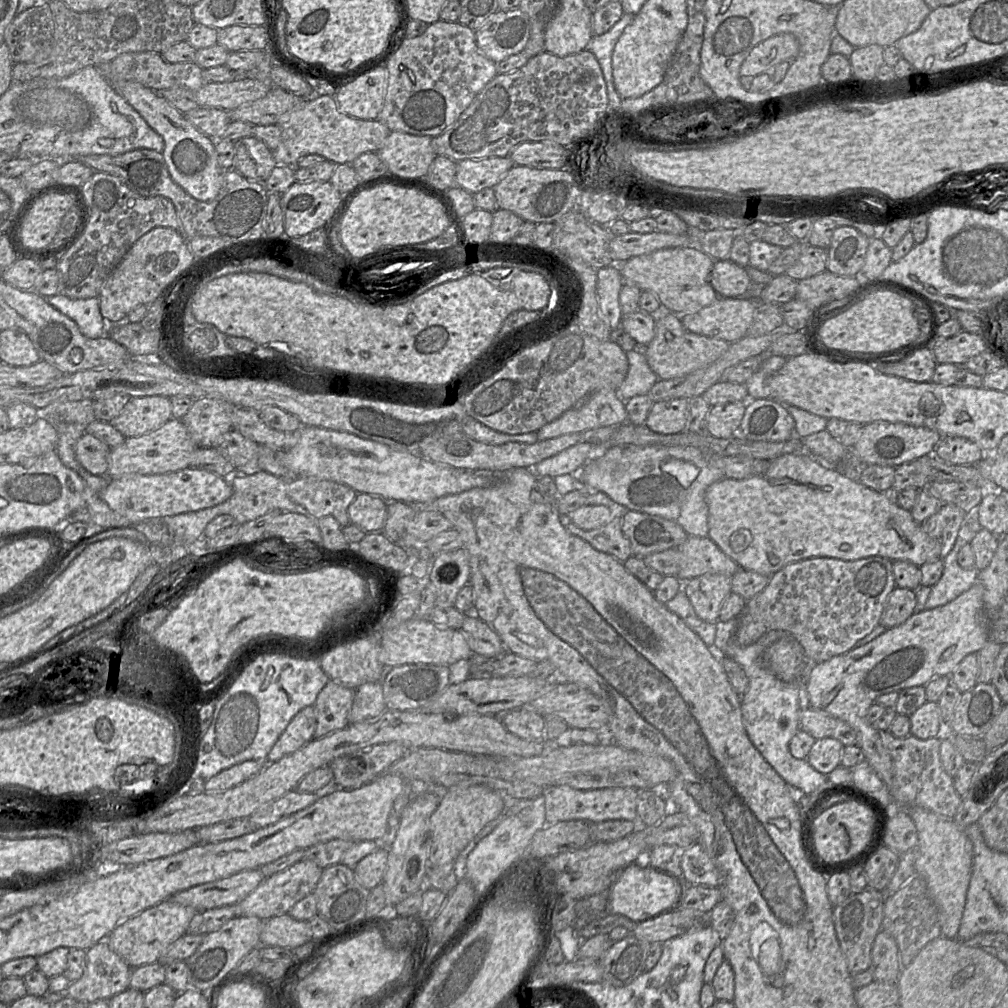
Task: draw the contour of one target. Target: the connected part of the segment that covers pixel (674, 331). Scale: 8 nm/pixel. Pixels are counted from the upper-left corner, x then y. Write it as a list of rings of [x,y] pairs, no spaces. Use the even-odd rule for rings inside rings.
[[[660,303],[660,310],[657,313],[651,314],[654,319],[657,319],[655,324],[655,336],[653,340],[643,348],[648,365],[651,370],[657,375],[660,380],[670,380],[690,374],[698,369],[704,368],[707,365],[716,361],[728,349],[729,344],[723,340],[709,338],[688,331],[682,324],[680,316],[670,311],[663,310]]]

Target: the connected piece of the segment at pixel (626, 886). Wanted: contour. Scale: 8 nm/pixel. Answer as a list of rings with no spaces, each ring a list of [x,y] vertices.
[[[638,866],[621,868],[616,880],[608,890],[607,912],[625,916],[640,923],[657,916],[670,906],[677,895],[676,884],[665,875]]]

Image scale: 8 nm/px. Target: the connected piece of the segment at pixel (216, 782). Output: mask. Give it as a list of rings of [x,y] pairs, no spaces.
[[[248,760],[222,770],[206,780],[205,792],[223,792],[257,775],[267,764],[266,761]]]

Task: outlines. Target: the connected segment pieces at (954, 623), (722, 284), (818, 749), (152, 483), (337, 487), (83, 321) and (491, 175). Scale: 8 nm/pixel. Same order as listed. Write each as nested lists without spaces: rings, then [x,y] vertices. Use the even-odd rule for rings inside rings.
[[[976,582],[969,590],[949,603],[933,609],[915,612],[904,623],[887,629],[863,646],[854,647],[846,653],[820,663],[811,663],[811,669],[805,682],[809,706],[845,721],[855,730],[857,745],[862,749],[865,760],[888,789],[893,777],[892,760],[882,744],[881,732],[866,719],[869,707],[882,694],[899,692],[913,686],[925,686],[937,676],[950,677],[966,655],[979,652],[988,641],[989,633],[983,603],[983,586]]]
[[[730,259],[718,261],[709,271],[709,283],[719,296],[744,295],[750,285],[746,267]]]
[[[834,738],[816,739],[806,760],[816,771],[828,775],[841,765],[843,748],[842,743]]]
[[[185,468],[164,474],[128,474],[111,478],[102,492],[102,500],[111,510],[133,524],[210,508],[229,499],[232,493],[229,479],[208,470]]]
[[[295,477],[288,480],[288,496],[305,507],[313,519],[333,516],[343,528],[350,524],[348,507],[357,492],[342,483],[315,477]]]
[[[57,294],[44,298],[51,306],[72,319],[84,336],[95,339],[107,335],[107,322],[100,313],[98,297],[73,299]]]
[[[509,156],[461,160],[456,163],[455,185],[471,194],[493,188],[514,165]]]

